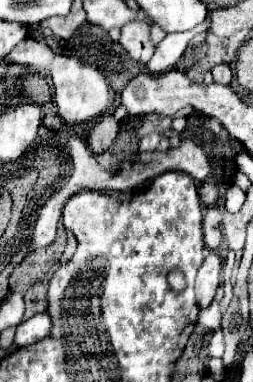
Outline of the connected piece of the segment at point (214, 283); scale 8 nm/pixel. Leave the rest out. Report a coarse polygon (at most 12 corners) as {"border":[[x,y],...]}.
{"border":[[210,252],[196,276],[196,300],[208,308],[220,286],[220,256]]}

